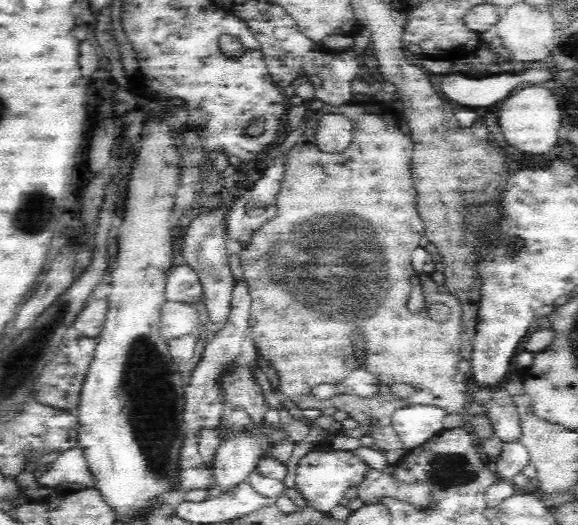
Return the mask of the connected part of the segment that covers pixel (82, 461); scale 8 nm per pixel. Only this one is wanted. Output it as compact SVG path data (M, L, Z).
M73 447L47 465L47 471L37 479L45 489L57 489L61 483L79 481L87 489L95 489L95 479L89 473L89 465L81 447Z

